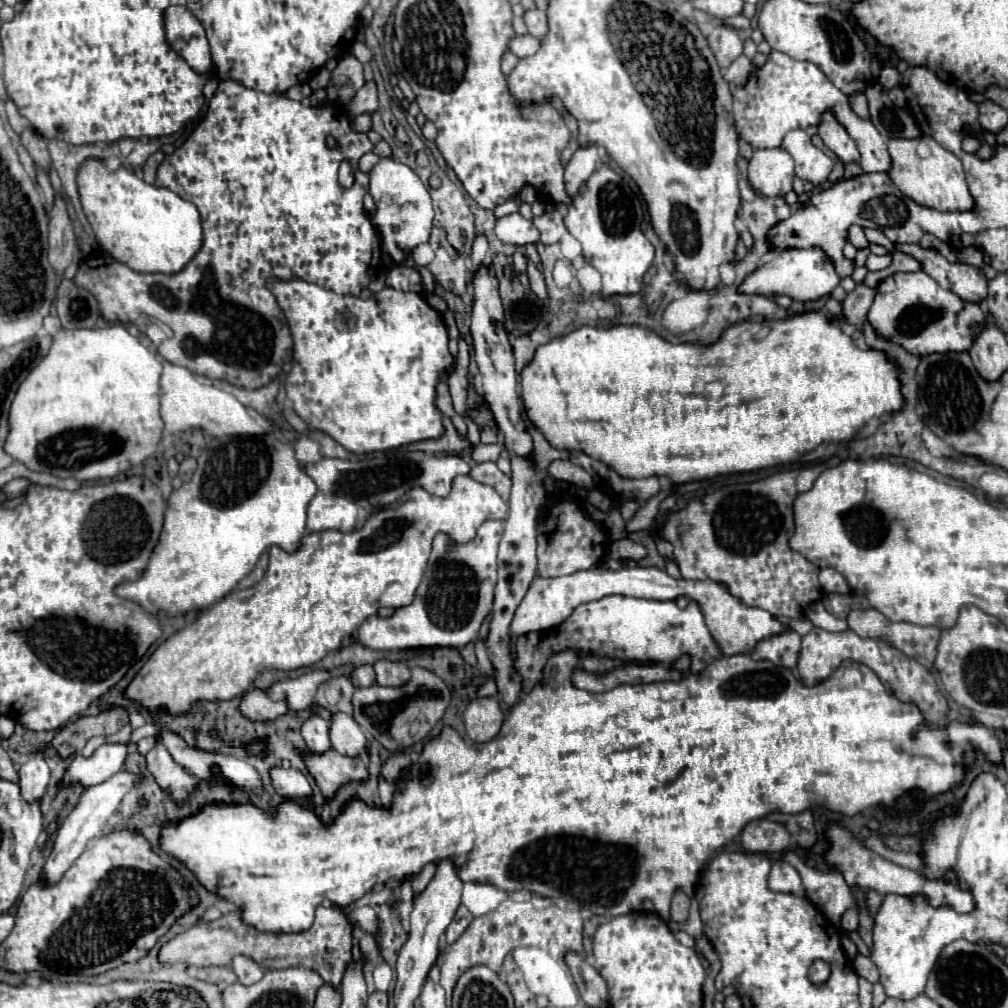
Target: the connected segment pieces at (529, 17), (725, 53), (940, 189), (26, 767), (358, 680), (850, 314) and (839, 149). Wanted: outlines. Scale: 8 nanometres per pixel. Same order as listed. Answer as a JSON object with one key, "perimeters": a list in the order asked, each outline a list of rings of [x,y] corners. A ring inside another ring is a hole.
{"perimeters":[[[[526,10],[524,22],[528,28],[528,34],[542,38],[546,34],[546,14],[542,10]]],[[[716,26],[708,36],[708,44],[722,70],[728,68],[742,54],[742,38],[738,30],[728,26]]],[[[920,136],[914,140],[892,138],[888,142],[888,152],[892,156],[892,166],[888,170],[888,176],[904,196],[910,196],[914,202],[930,206],[940,212],[972,208],[972,196],[966,186],[962,162],[952,152],[944,150],[938,142],[930,140],[930,136]],[[922,146],[928,148],[928,156],[922,152]]],[[[30,754],[20,766],[20,790],[26,800],[40,800],[46,792],[50,770],[42,754]]],[[[362,664],[358,668],[352,670],[350,674],[350,680],[354,684],[354,688],[364,688],[364,686],[372,686],[376,680],[374,680],[374,668],[370,664]]],[[[864,282],[856,284],[856,288],[842,302],[842,314],[844,314],[846,322],[862,328],[862,324],[866,322],[868,310],[874,304],[876,294],[878,294],[878,288],[870,288]]],[[[826,114],[822,116],[822,124],[818,126],[818,134],[824,140],[824,144],[846,164],[846,162],[858,162],[860,152],[854,144],[854,140],[848,136],[848,132],[836,122],[834,116]]]]}

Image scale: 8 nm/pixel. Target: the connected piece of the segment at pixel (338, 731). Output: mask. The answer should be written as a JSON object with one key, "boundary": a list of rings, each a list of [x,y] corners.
{"boundary":[[[334,714],[330,720],[330,742],[332,748],[344,756],[360,756],[368,752],[368,740],[360,726],[348,714]]]}

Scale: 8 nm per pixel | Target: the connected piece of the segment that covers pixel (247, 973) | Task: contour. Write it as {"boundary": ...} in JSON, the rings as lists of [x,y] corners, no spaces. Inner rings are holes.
{"boundary":[[[236,956],[232,960],[232,970],[236,972],[236,976],[242,984],[254,984],[264,976],[264,968],[248,956]]]}

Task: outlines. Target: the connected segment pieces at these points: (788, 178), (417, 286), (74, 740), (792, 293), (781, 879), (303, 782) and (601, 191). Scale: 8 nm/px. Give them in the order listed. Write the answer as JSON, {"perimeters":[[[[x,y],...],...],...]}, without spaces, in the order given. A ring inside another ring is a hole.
{"perimeters":[[[[782,148],[754,150],[748,166],[748,178],[756,192],[766,198],[784,196],[792,190],[794,160]]],[[[392,266],[386,276],[386,286],[394,290],[412,290],[422,292],[422,280],[420,274],[410,266]]],[[[122,706],[108,708],[98,716],[82,716],[74,722],[68,722],[52,740],[52,746],[60,752],[62,758],[70,756],[76,750],[82,750],[92,736],[108,736],[118,732],[128,722],[128,712]]],[[[786,248],[786,250],[772,250],[760,264],[758,272],[752,272],[738,292],[744,294],[764,294],[764,296],[776,296],[786,294],[800,302],[818,300],[826,294],[830,294],[840,284],[840,276],[836,274],[834,262],[826,256],[822,248]]],[[[776,860],[772,864],[768,884],[770,884],[770,890],[774,892],[790,892],[796,896],[804,896],[804,886],[798,870],[784,860]]],[[[274,768],[272,770],[272,782],[280,796],[290,800],[308,800],[312,796],[312,786],[308,778],[298,768]]],[[[600,164],[568,208],[564,224],[582,244],[582,256],[586,262],[590,262],[602,274],[601,295],[604,298],[614,294],[638,294],[642,290],[644,274],[654,260],[654,246],[640,230],[642,216],[644,212],[638,192],[606,164]]]]}

